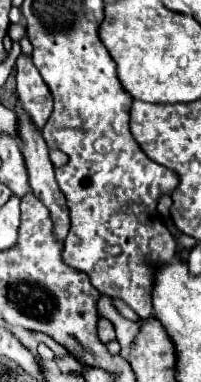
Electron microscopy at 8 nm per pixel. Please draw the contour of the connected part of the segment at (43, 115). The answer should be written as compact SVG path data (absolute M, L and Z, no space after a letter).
M20 55L16 61L16 79L18 79L18 101L24 111L30 113L34 125L38 129L44 127L52 113L52 95L48 85L42 81L30 57Z

